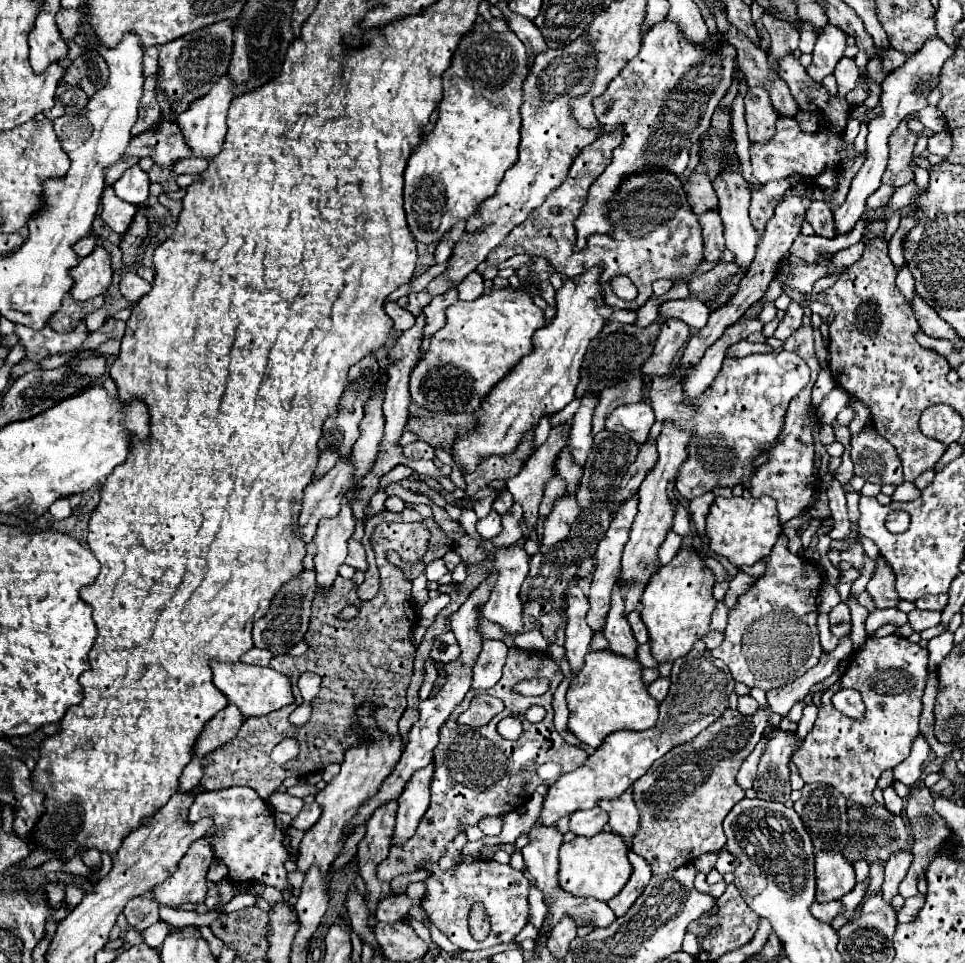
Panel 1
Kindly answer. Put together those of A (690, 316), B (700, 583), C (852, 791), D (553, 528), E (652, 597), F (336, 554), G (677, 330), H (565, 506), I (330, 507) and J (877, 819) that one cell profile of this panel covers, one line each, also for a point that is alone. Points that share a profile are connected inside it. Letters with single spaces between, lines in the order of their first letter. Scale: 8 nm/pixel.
A
B E
C
D H
F
G
I
J

